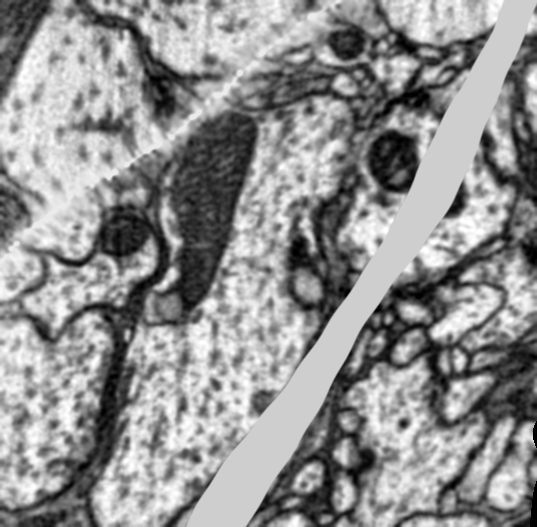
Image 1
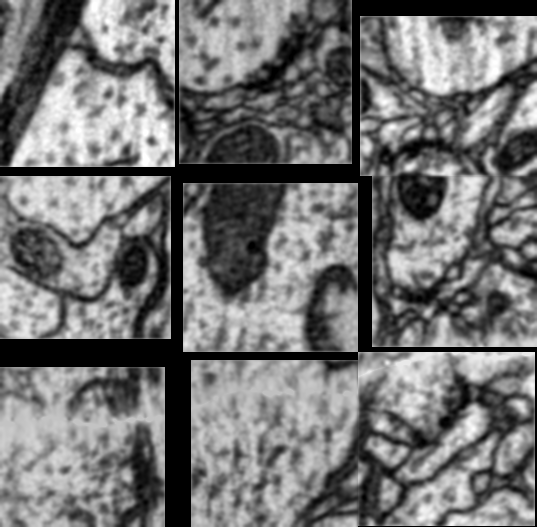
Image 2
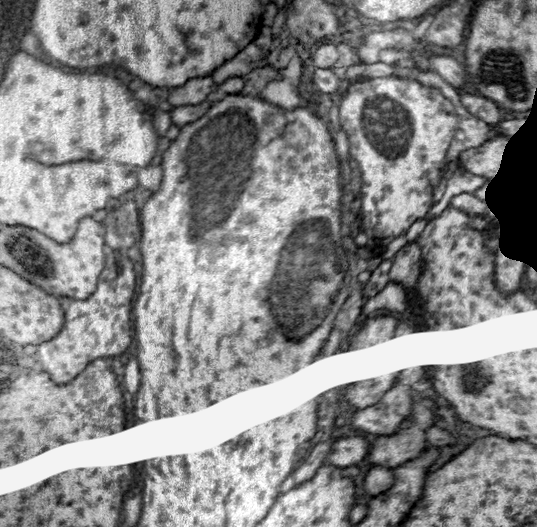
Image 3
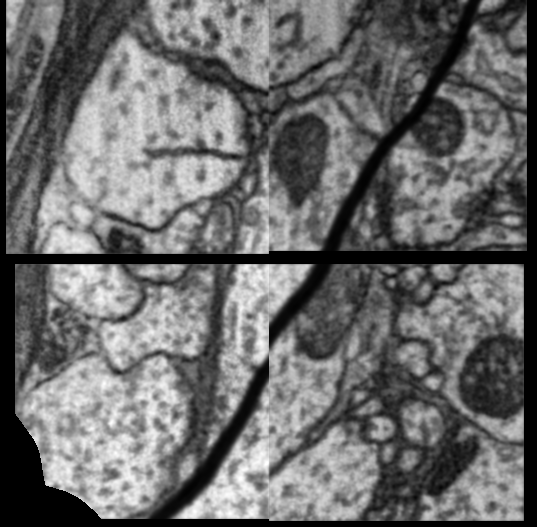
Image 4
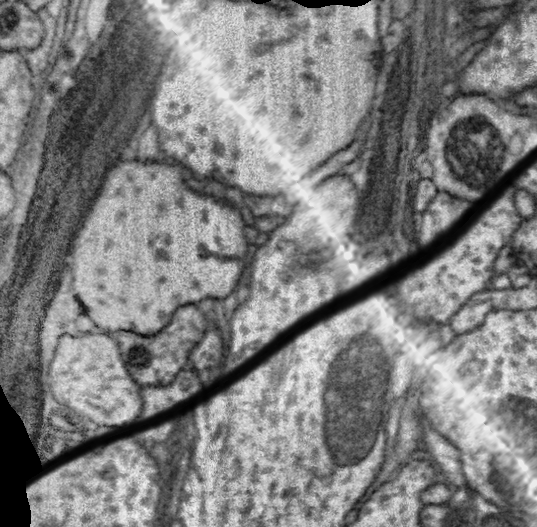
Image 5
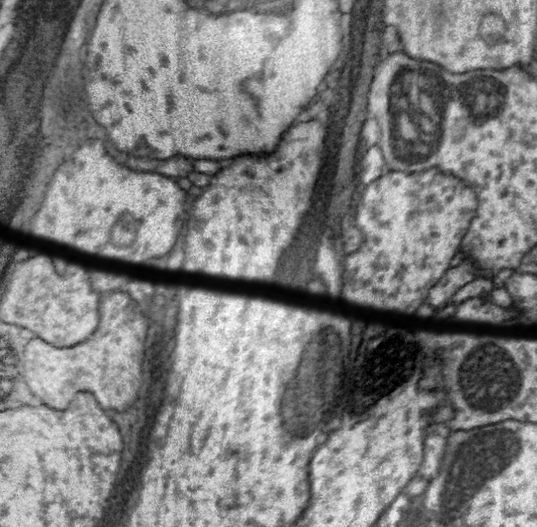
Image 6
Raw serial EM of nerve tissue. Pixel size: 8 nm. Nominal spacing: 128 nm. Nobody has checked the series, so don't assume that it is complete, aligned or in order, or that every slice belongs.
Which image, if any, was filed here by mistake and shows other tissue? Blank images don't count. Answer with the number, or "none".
none

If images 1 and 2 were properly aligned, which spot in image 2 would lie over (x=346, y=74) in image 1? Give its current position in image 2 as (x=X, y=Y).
(x=346, y=94)

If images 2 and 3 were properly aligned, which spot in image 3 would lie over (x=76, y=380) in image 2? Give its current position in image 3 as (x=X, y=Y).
(x=83, y=346)

